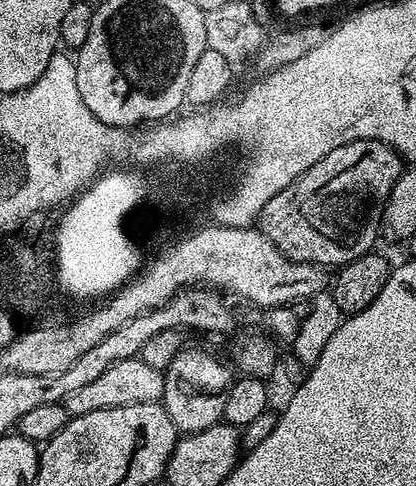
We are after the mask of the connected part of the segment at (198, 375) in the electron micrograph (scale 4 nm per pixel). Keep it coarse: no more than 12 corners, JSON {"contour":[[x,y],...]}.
{"contour":[[183,346],[164,372],[162,407],[182,435],[223,422],[236,375]]}

